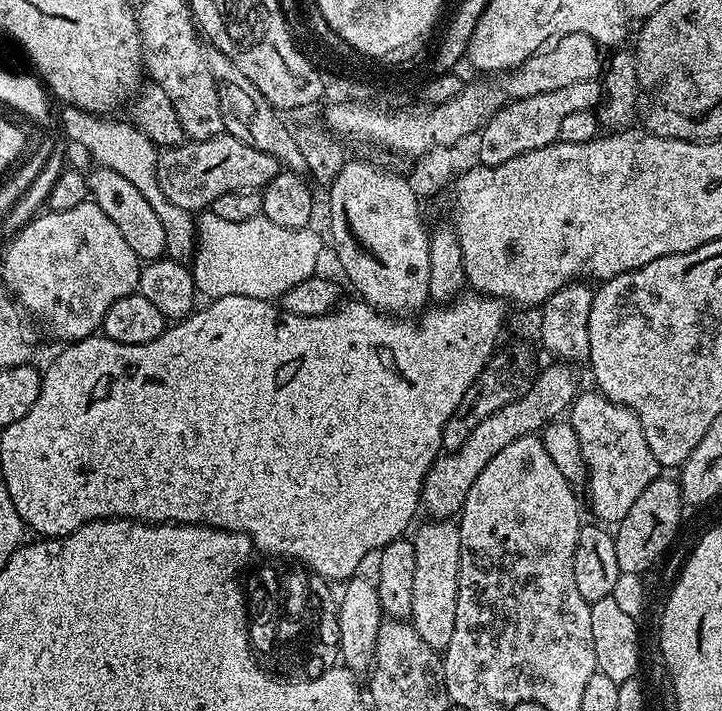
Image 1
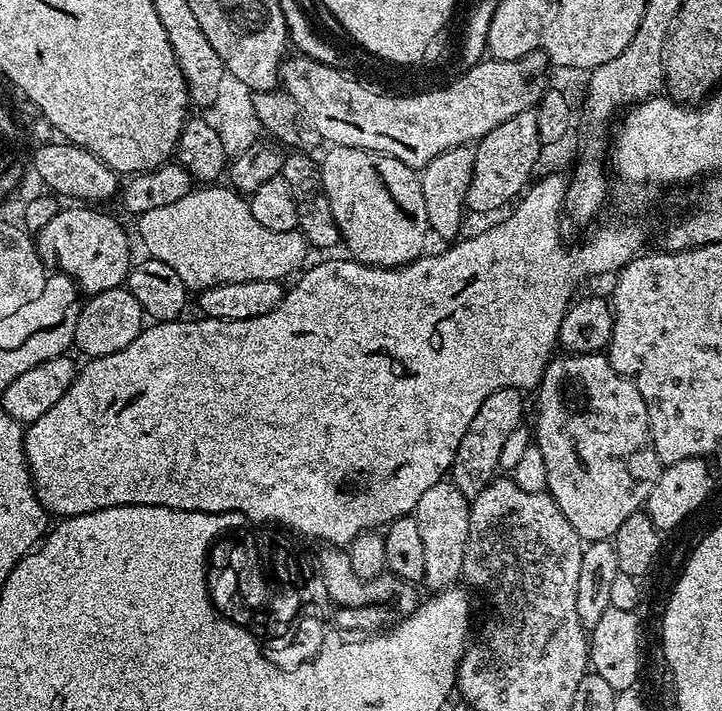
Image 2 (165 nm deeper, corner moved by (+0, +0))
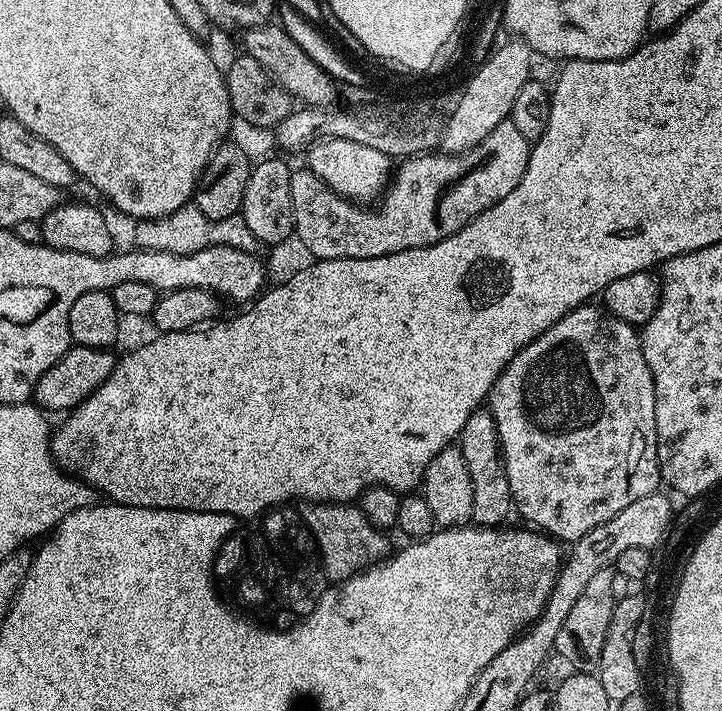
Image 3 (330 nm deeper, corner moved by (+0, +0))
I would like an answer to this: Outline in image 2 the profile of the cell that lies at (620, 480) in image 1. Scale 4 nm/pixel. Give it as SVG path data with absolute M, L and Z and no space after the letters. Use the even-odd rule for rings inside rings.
M578 352L575 354L560 354L549 360L544 375L540 377L540 386L534 392L536 398L536 426L534 425L534 448L540 451L540 460L544 463L544 484L548 495L558 502L558 510L574 526L581 541L612 540L616 535L618 526L630 518L630 514L641 511L648 503L650 490L654 490L654 482L658 482L662 471L662 465L658 454L654 450L654 442L650 434L650 422L646 414L646 402L642 402L642 394L638 394L638 386L634 386L632 380L627 380L614 366L610 366L607 355L598 352Z

